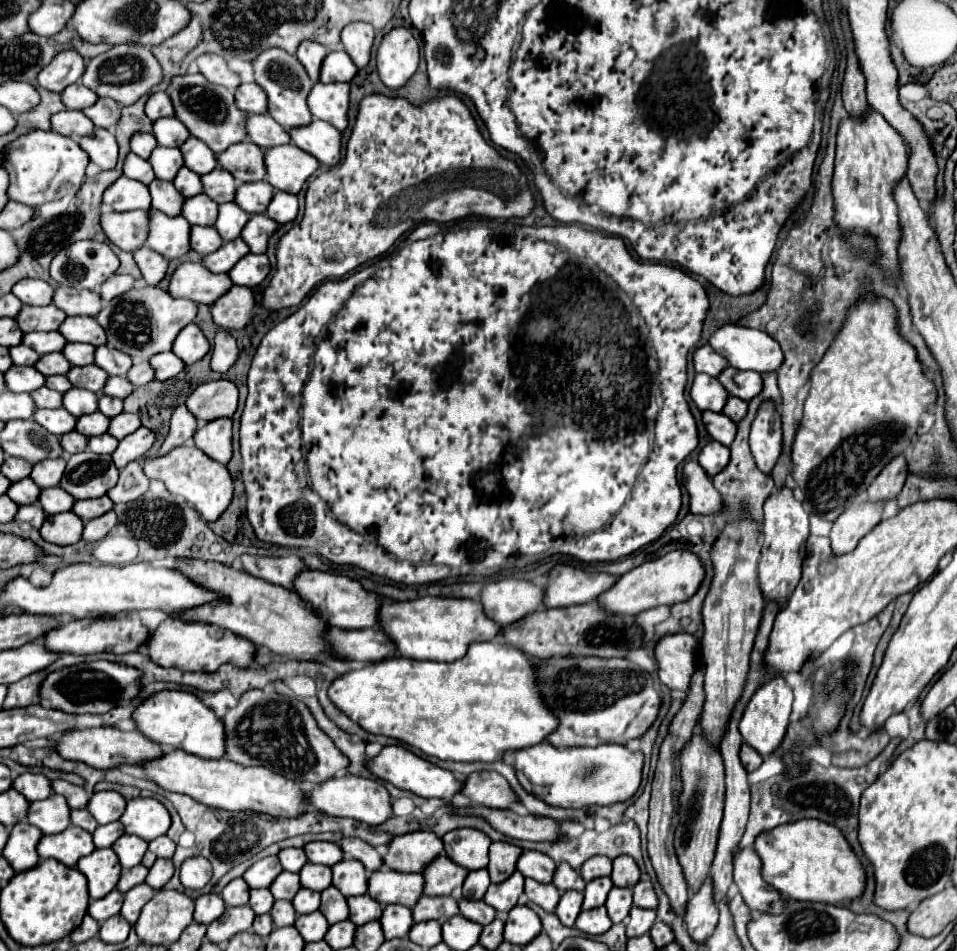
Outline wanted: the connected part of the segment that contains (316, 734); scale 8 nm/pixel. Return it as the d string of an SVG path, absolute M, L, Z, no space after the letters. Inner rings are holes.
M250 690L242 694L238 706L224 716L224 724L228 760L242 766L266 766L300 782L306 790L334 778L338 770L350 766L350 760L318 728L312 712L302 700Z

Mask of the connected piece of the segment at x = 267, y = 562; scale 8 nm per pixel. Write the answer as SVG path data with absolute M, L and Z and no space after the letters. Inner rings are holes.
M240 556L244 570L256 578L274 582L284 586L286 590L294 590L296 576L306 570L306 564L300 556L286 556L286 558L262 558L262 556Z

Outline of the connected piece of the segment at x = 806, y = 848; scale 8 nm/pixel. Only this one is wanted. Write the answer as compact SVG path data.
M800 820L778 826L756 838L754 850L762 860L764 880L790 900L840 904L860 898L866 890L866 870L852 846L836 826L816 820Z

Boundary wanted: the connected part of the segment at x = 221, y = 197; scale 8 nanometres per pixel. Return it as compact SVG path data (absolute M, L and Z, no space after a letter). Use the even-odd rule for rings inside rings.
M216 168L216 170L212 170L212 174L204 174L202 182L204 182L204 194L210 196L214 202L218 202L218 204L234 202L238 186L236 186L236 180L232 178L232 174L228 174L228 170Z

